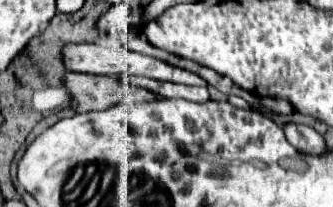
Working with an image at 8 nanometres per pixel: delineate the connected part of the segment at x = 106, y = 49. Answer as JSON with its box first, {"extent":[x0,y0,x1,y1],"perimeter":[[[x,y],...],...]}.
{"extent":[61,45,207,85],"perimeter":[[[67,45],[61,51],[61,59],[67,71],[75,71],[75,73],[91,73],[91,75],[107,75],[107,77],[121,77],[125,71],[133,73],[133,75],[145,75],[151,79],[159,79],[159,81],[171,81],[171,83],[183,83],[183,85],[207,85],[199,75],[189,73],[185,69],[167,65],[165,61],[153,59],[153,57],[145,57],[139,53],[131,53],[127,51],[123,45]]]}

